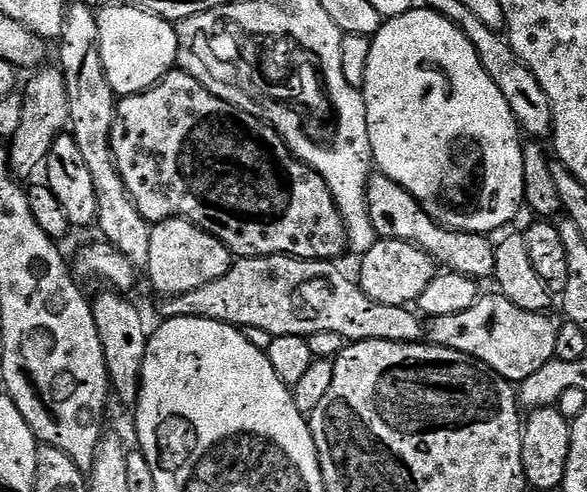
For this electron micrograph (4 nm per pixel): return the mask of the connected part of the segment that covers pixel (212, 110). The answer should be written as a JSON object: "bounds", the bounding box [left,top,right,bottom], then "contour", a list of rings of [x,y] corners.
{"bounds":[110,71,347,261],"contour":[[[171,71],[150,89],[121,98],[116,105],[110,146],[114,152],[116,167],[124,179],[124,187],[129,191],[140,215],[144,215],[146,221],[157,223],[173,217],[183,217],[185,221],[190,221],[196,227],[208,231],[208,235],[220,239],[220,243],[224,243],[224,247],[228,247],[231,254],[238,259],[283,256],[298,257],[302,261],[334,261],[342,252],[347,252],[346,224],[332,199],[332,191],[328,191],[328,183],[324,183],[322,176],[290,154],[290,149],[286,146],[281,133],[277,133],[266,122],[248,115],[243,109],[238,109],[235,105],[230,105],[224,99],[220,99],[213,88],[197,81],[188,72]]]}

